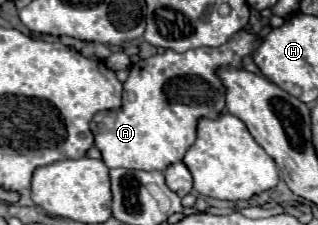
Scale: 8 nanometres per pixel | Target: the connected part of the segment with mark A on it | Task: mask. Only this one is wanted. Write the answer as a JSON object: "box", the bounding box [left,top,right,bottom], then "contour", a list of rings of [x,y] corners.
{"box":[91,30,261,170],"contour":[[[249,30],[233,34],[219,48],[195,48],[183,54],[165,50],[151,58],[133,64],[129,78],[123,88],[123,106],[121,112],[99,112],[91,120],[91,132],[95,136],[95,146],[103,154],[103,162],[109,168],[137,168],[137,170],[165,170],[169,164],[181,162],[185,152],[197,140],[197,124],[201,118],[219,118],[225,112],[225,84],[217,76],[217,70],[223,66],[243,68],[241,62],[245,56],[251,56],[261,44],[261,36]]]}

